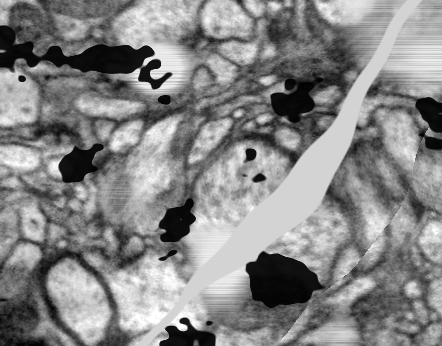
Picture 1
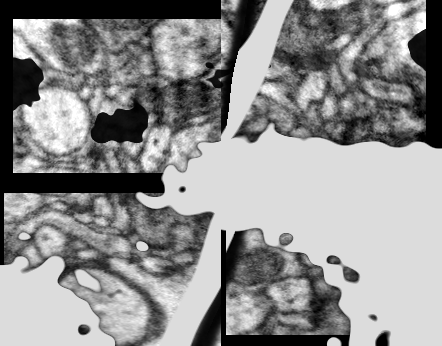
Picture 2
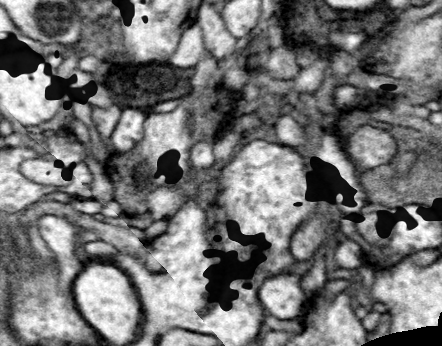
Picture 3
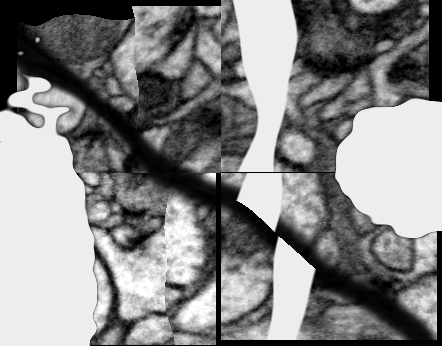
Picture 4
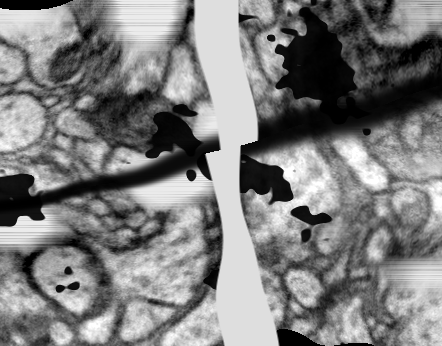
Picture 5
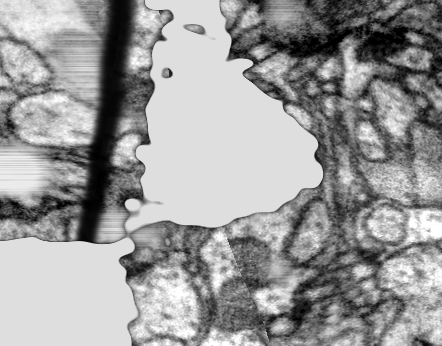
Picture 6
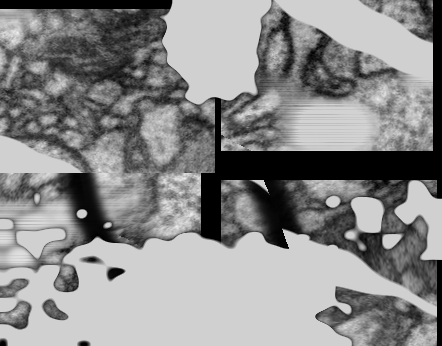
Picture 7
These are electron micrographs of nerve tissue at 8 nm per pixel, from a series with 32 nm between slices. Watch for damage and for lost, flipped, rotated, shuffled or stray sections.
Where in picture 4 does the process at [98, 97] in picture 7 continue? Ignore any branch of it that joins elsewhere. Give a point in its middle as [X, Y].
[360, 89]

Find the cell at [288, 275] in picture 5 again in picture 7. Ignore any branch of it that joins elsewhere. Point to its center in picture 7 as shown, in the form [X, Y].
[263, 106]

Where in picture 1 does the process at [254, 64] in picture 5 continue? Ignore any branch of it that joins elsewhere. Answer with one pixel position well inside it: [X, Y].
[225, 72]

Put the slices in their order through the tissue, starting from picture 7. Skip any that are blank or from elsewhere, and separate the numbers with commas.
7, 1, 6, 4, 2, 3, 5

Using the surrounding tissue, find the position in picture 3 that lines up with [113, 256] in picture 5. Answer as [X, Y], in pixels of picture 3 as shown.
[149, 280]

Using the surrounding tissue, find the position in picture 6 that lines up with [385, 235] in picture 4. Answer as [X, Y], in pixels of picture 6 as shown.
[377, 212]

